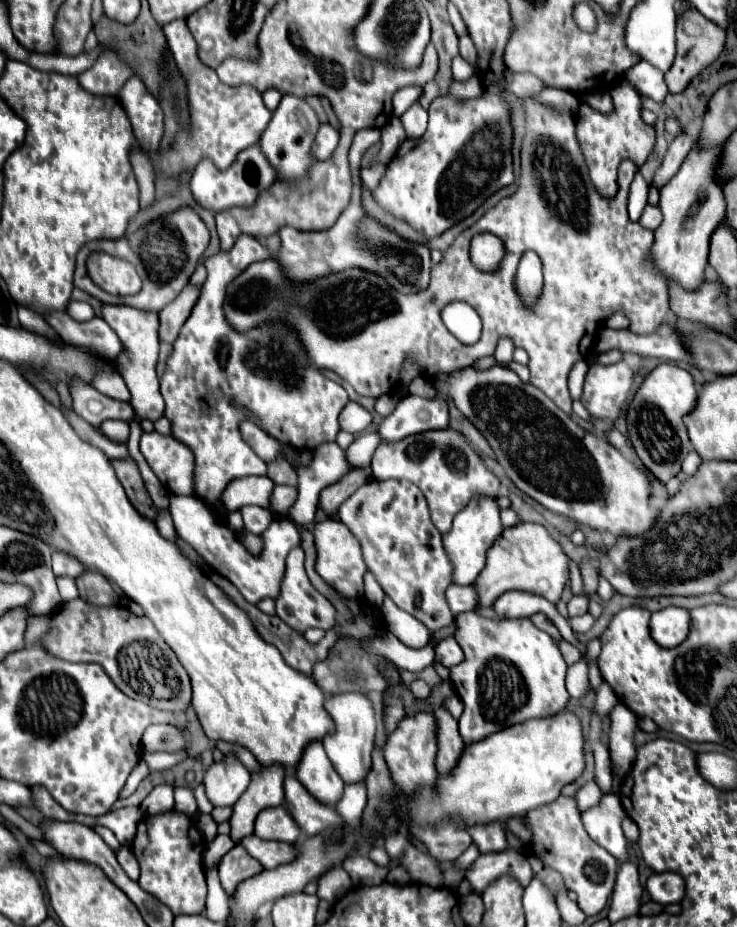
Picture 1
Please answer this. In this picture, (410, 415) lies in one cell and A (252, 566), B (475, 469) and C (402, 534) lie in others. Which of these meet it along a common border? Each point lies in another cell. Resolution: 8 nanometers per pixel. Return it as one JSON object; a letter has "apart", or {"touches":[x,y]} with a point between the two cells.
{"A":"apart","B":{"touches":[415,433]},"C":"apart"}

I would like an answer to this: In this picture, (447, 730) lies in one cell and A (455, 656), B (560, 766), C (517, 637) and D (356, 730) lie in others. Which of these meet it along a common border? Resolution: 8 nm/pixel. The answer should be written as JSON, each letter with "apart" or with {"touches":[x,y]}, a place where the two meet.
{"A":"apart","B":{"touches":[455,764]},"C":{"touches":[459,734]},"D":"apart"}

